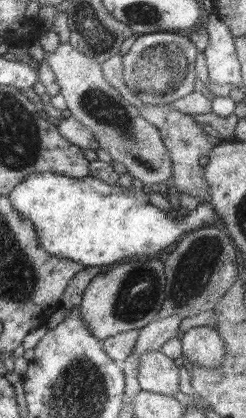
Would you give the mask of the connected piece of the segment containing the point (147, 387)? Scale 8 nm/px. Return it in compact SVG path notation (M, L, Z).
M158 351L143 352L138 358L138 383L142 391L174 396L180 391L179 368Z

